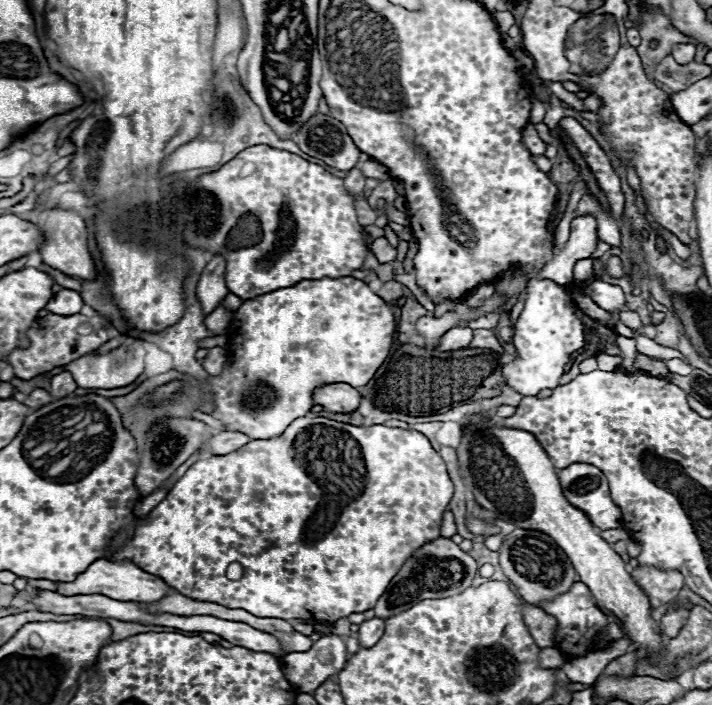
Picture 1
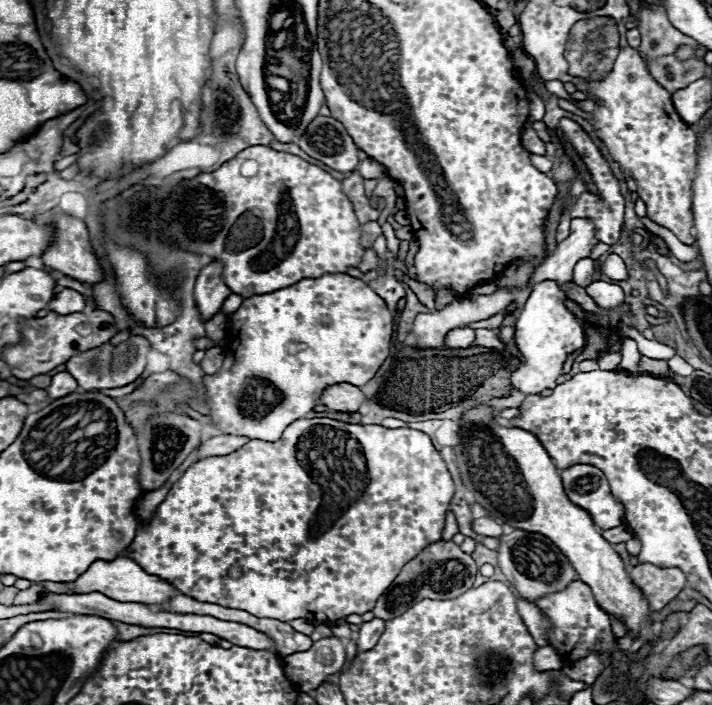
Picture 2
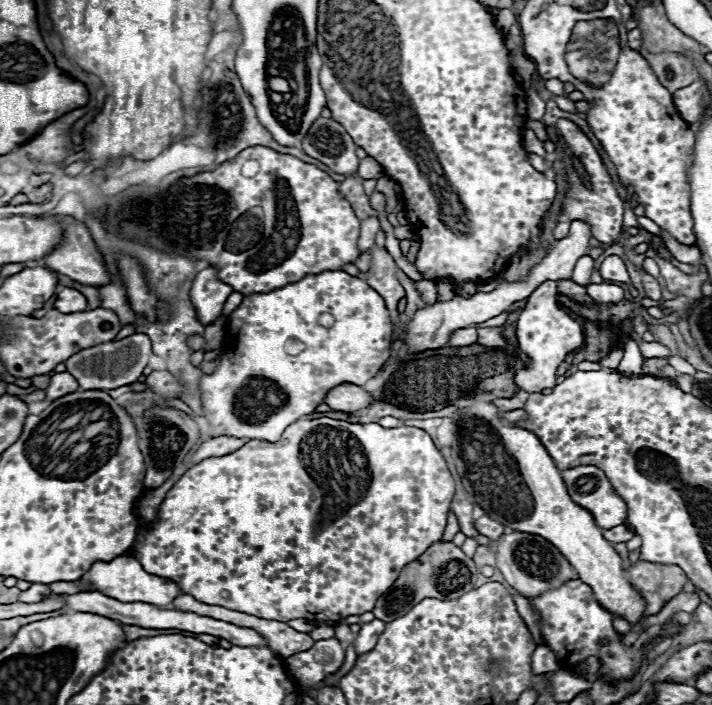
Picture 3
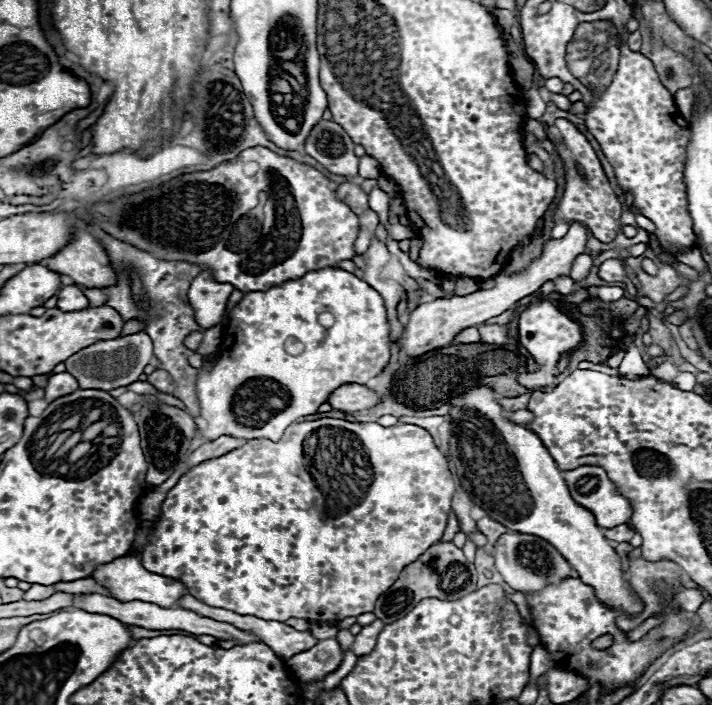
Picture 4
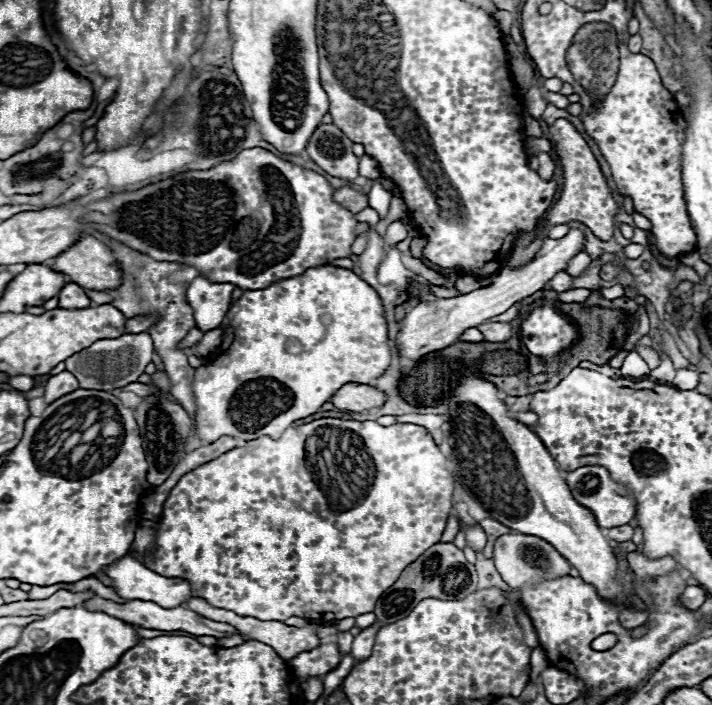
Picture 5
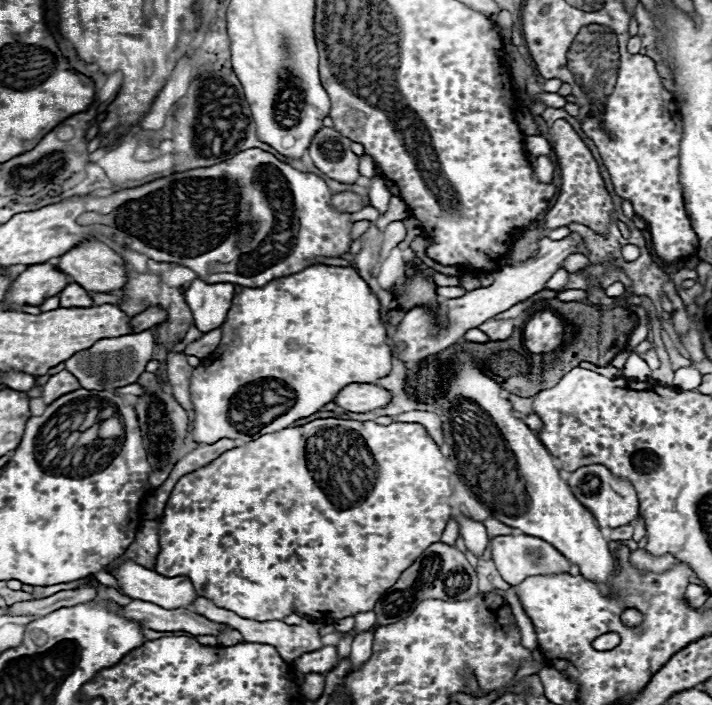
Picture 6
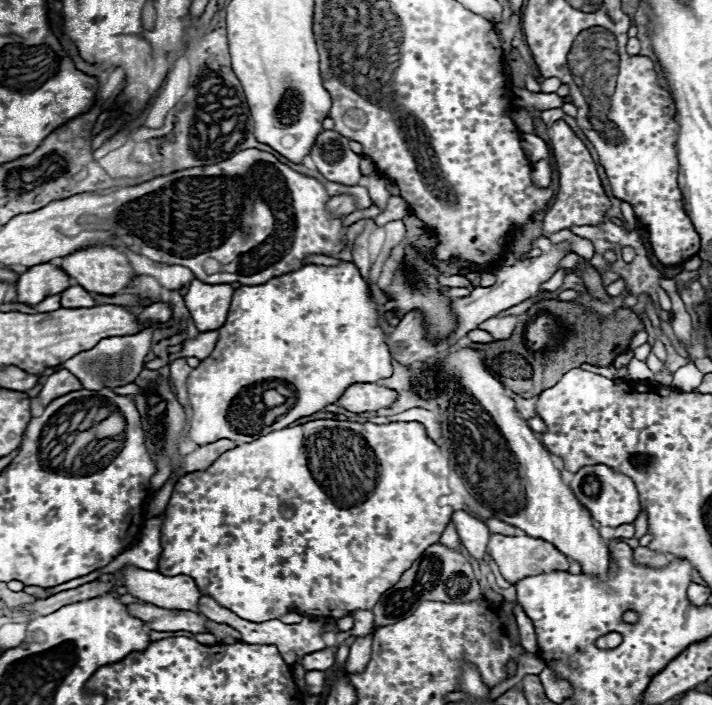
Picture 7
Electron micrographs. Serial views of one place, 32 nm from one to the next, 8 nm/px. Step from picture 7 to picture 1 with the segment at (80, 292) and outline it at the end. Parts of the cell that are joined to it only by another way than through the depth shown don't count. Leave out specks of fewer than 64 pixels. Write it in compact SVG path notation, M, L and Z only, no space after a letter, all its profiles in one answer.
M60 290L56 292L50 302L46 304L46 310L48 312L56 312L58 316L72 316L72 314L78 314L80 308L82 308L82 298L78 292L74 290Z

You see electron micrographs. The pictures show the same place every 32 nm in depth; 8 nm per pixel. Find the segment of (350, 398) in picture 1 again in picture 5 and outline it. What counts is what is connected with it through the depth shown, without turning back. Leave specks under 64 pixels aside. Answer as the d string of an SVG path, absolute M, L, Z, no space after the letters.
M344 384L330 400L342 412L364 412L384 404L384 394L366 384Z

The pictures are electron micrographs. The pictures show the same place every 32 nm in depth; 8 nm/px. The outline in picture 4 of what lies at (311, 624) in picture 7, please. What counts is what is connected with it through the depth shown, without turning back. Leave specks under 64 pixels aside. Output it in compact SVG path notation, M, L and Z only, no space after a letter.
M186 594L176 602L178 608L188 608L192 612L200 612L200 616L212 616L214 620L228 620L228 624L236 624L236 628L244 628L250 632L256 632L256 636L262 638L264 644L268 644L280 658L288 658L294 656L296 652L304 652L304 648L312 648L312 644L316 644L316 640L312 638L310 630L300 632L294 630L292 626L284 624L284 622L276 622L276 620L260 620L256 616L244 616L232 610L224 610L224 608L216 608L216 606L208 606L200 600L196 600L194 596Z

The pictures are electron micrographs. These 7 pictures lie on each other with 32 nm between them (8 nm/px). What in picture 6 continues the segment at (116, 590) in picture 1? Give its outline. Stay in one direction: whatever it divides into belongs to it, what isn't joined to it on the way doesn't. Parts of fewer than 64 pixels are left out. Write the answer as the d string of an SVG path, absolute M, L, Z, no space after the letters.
M132 560L120 562L110 574L116 578L118 590L132 600L152 600L162 608L188 608L196 598L194 586L188 578L166 578Z

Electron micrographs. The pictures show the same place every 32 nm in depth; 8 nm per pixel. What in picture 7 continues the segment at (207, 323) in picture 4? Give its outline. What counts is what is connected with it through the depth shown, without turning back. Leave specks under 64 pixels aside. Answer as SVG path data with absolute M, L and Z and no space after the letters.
M192 280L186 292L188 310L200 332L218 330L228 314L234 288L230 284L206 284L202 280Z

